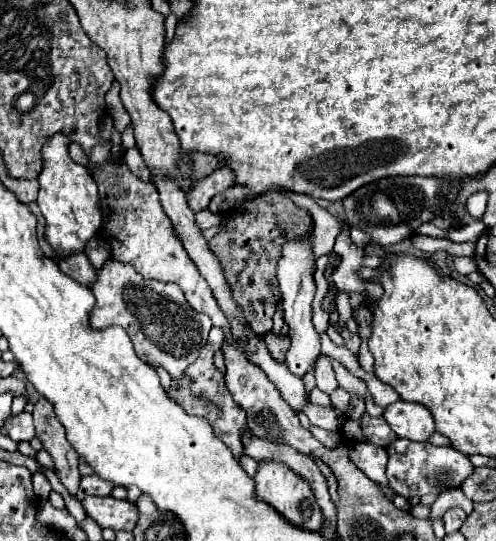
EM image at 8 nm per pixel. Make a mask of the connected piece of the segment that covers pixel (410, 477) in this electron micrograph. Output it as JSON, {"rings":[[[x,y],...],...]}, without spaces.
{"rings":[[[395,439],[389,447],[389,463],[387,463],[387,479],[393,491],[397,495],[403,495],[405,499],[413,499],[415,495],[421,497],[423,491],[445,491],[445,489],[457,489],[461,483],[475,471],[469,457],[461,455],[459,451],[453,451],[451,447],[435,447],[429,441],[415,443],[409,439]]]}

